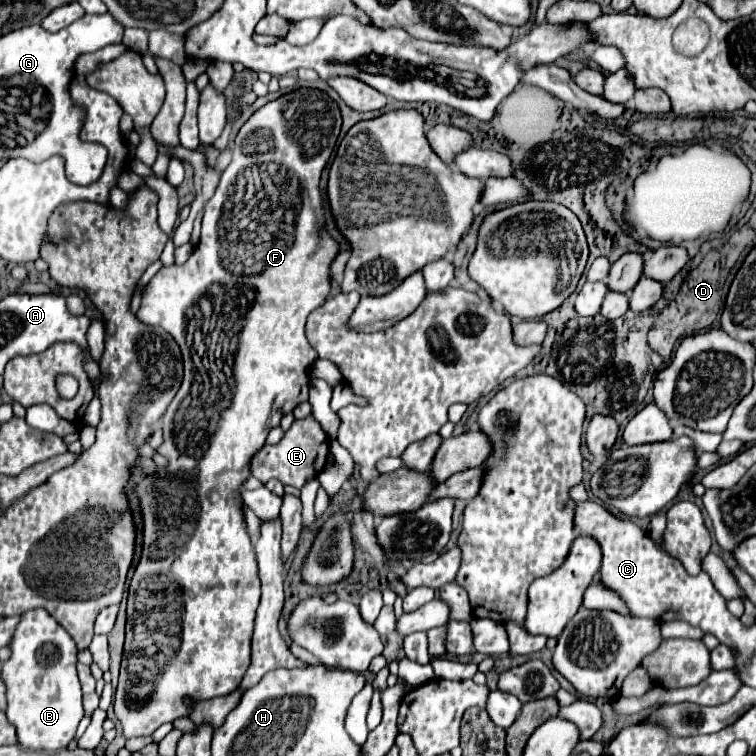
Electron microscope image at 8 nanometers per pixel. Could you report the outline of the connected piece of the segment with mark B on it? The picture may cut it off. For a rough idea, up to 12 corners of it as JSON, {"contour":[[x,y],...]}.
{"contour":[[29,610],[3,662],[19,744],[61,750],[83,718],[77,646]]}

